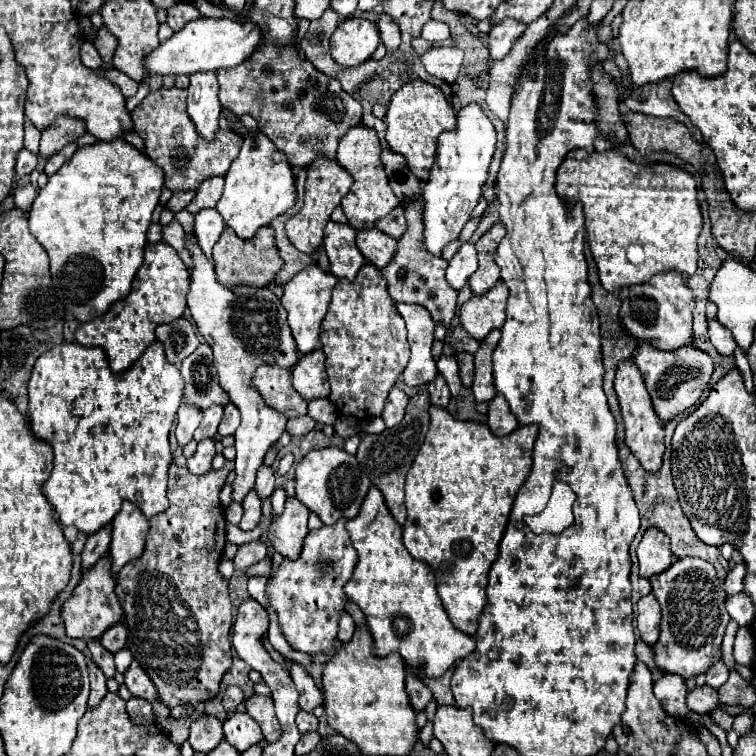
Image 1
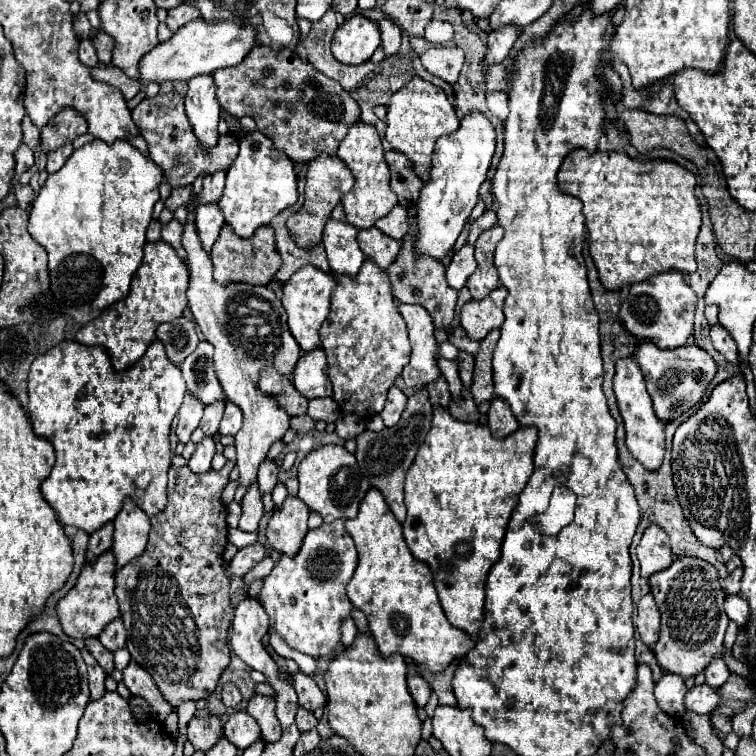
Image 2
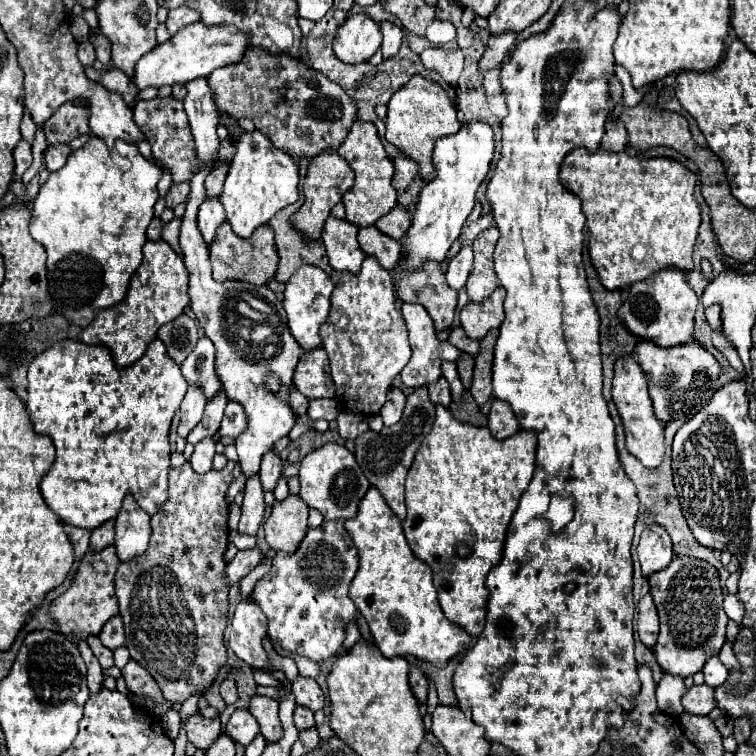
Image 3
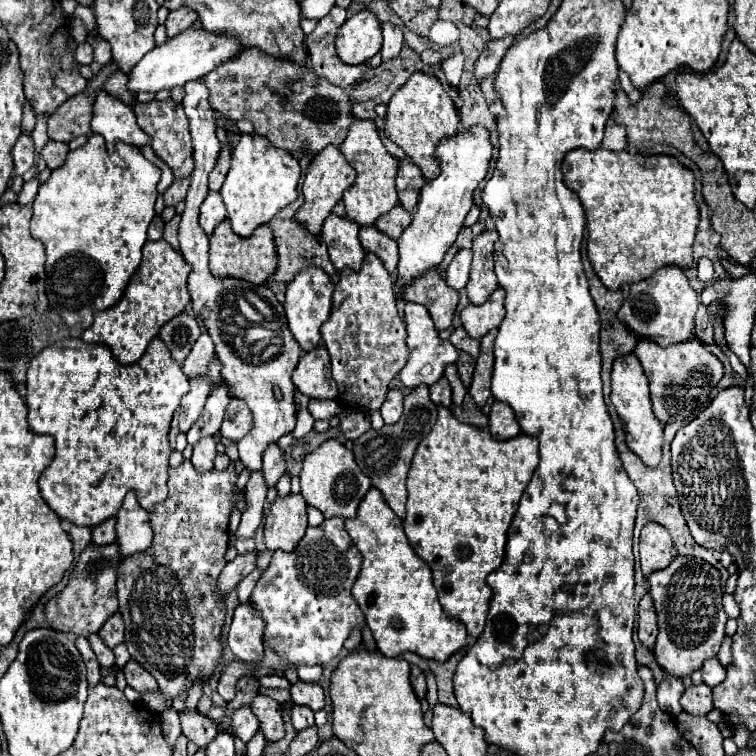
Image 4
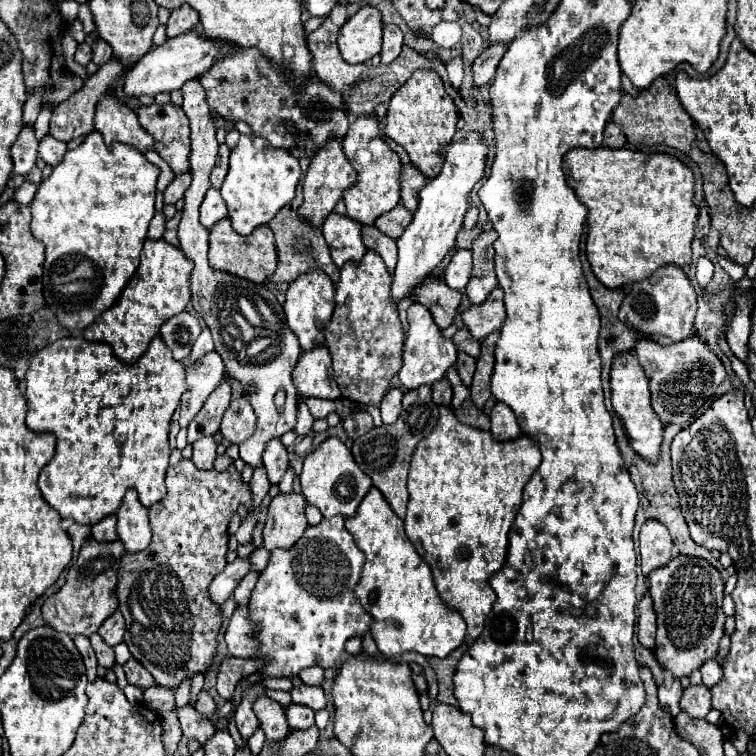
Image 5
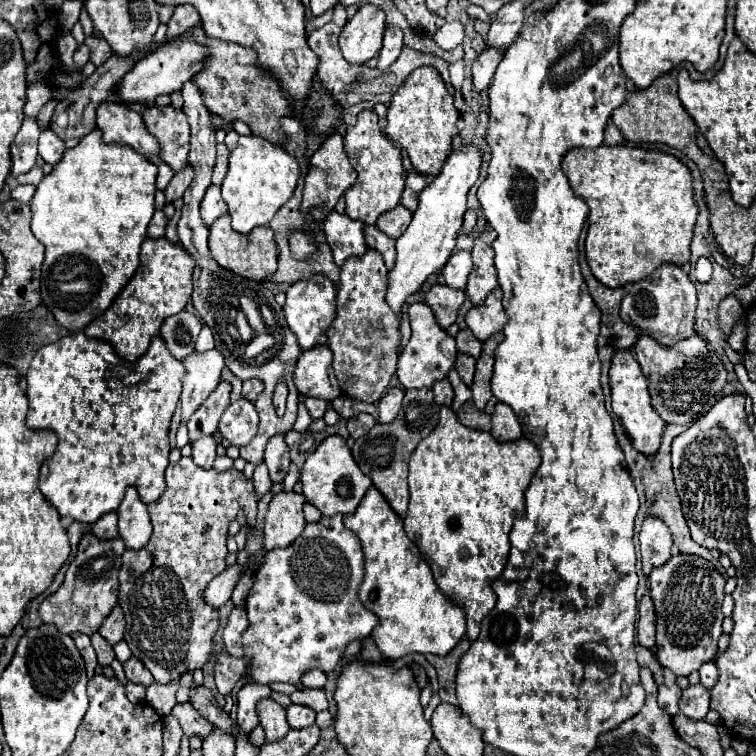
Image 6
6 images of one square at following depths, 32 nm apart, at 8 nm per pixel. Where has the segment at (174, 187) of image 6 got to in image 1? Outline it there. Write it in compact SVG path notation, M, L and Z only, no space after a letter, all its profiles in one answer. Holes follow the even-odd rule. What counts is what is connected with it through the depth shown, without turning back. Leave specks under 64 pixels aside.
M178 190L178 192L174 192L172 198L168 200L166 208L168 208L170 212L178 212L178 210L186 208L186 206L194 200L194 194L196 194L194 190Z

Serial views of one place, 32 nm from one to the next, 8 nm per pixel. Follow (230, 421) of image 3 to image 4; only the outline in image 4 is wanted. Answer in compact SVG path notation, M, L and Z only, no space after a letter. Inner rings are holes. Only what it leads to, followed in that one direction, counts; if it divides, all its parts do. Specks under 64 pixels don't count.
M232 398L226 414L224 414L224 422L220 426L220 434L232 442L242 440L248 432L252 430L252 412L248 410L248 404L240 398Z

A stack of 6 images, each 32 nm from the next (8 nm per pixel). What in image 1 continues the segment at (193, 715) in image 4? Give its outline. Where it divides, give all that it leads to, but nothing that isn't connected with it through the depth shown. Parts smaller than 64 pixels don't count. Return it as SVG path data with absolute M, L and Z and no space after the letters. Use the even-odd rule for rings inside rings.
M202 716L196 718L190 724L190 736L188 742L192 744L192 748L196 752L210 752L212 748L216 748L216 744L222 740L222 722L214 716Z

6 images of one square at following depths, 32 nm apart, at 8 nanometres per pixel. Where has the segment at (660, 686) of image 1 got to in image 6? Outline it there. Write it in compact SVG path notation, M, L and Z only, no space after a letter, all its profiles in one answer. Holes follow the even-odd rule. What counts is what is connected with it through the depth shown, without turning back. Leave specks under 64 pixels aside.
M674 684L674 686L660 686L658 688L658 704L668 712L668 714L678 714L678 700L682 696L682 690Z

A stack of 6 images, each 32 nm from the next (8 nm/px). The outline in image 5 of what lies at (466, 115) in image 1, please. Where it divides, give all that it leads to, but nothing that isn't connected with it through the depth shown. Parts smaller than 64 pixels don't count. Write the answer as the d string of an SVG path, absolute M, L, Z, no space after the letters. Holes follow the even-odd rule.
M476 134L460 142L450 142L444 148L442 172L420 190L418 210L414 212L410 226L396 240L398 264L396 264L396 270L392 272L392 286L390 286L390 300L394 306L398 306L400 300L410 296L410 292L414 292L414 288L420 286L422 280L426 280L428 274L432 274L442 264L446 254L454 248L456 234L462 228L466 210L470 208L468 194L484 174L486 154L488 154L488 148L482 142L482 138Z

